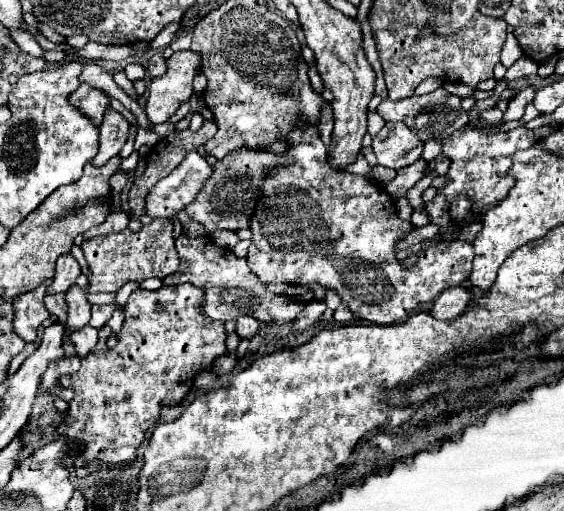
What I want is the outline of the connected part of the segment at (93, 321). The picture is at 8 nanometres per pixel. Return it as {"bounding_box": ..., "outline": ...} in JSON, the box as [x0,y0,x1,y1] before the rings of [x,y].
{"bounding_box":[90,304,122,328],"outline":[[[108,304],[108,306],[92,306],[92,318],[90,318],[90,326],[94,328],[102,328],[116,310],[122,310],[116,304]]]}

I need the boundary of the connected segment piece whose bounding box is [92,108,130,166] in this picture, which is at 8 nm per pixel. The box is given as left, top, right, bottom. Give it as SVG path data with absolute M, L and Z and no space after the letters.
M108 108L104 122L100 124L100 150L92 160L92 164L104 166L108 158L118 156L124 142L128 140L128 130L130 130L128 120L122 114L118 114L114 108Z

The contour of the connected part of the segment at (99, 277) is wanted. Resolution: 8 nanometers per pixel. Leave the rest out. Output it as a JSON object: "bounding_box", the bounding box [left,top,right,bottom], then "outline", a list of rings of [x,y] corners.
{"bounding_box":[82,220,178,294],"outline":[[[152,220],[150,224],[142,226],[138,232],[122,230],[116,234],[96,236],[92,240],[84,240],[82,250],[90,266],[88,278],[88,292],[112,292],[116,294],[128,282],[142,282],[146,278],[166,278],[168,274],[176,272],[178,254],[172,240],[172,222],[166,220]]]}

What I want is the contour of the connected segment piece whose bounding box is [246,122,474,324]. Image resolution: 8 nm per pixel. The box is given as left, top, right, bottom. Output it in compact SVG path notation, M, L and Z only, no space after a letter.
M298 122L284 136L284 142L288 144L286 162L266 170L266 180L260 184L260 202L256 204L256 212L250 218L252 240L246 260L262 284L288 282L306 286L310 282L318 282L334 290L342 302L350 306L354 316L372 324L398 324L404 322L420 306L436 300L446 288L460 286L470 278L474 248L462 240L430 246L420 254L416 266L404 270L402 264L394 258L394 246L398 236L410 234L414 228L398 218L392 196L386 194L380 186L372 184L364 176L336 172L330 168L328 160L324 158L324 142L320 140L316 124Z

